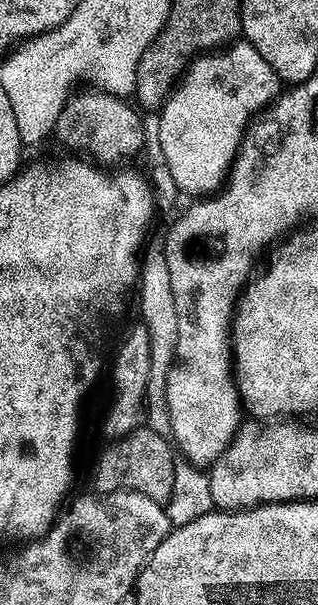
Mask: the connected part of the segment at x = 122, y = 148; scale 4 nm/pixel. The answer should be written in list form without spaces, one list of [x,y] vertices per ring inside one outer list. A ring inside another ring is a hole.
[[[88,88],[68,96],[53,132],[56,141],[58,139],[63,146],[73,151],[86,151],[103,167],[121,163],[138,152],[140,154],[145,145],[142,116],[124,98],[100,88]]]

